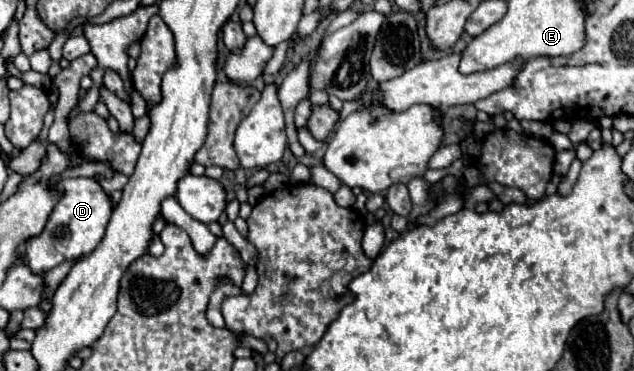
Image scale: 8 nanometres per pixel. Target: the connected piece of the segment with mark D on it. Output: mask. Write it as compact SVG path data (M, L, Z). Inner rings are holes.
M89 177L59 179L51 183L49 189L59 193L59 201L53 207L45 229L39 235L29 237L25 241L27 265L31 267L33 273L39 273L39 275L57 267L63 261L77 259L77 257L91 253L103 239L107 221L113 211L109 195L101 189L101 185L95 179L89 179Z

